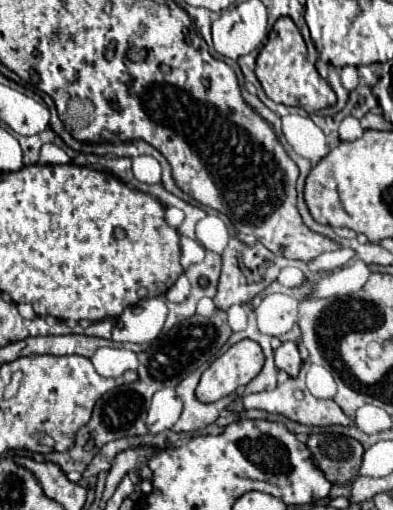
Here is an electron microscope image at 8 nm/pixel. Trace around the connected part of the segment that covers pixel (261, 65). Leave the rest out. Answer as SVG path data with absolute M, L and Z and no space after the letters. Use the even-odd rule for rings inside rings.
M280 17L270 35L268 43L260 51L256 59L256 69L254 69L258 81L262 83L262 89L266 95L282 105L298 105L298 107L312 107L312 109L326 109L336 103L336 93L332 87L320 77L316 67L308 61L308 49L302 39L302 33L288 21L288 17Z

